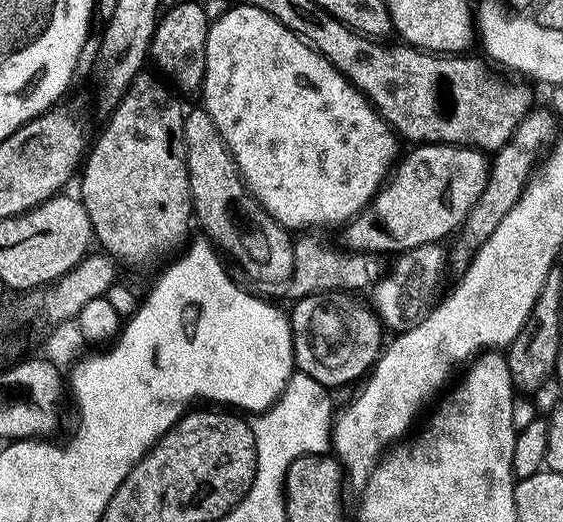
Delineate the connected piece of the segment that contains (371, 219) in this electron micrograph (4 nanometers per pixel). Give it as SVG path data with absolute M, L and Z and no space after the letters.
M418 145L406 160L397 164L388 186L379 192L378 198L345 228L346 243L354 253L378 253L394 251L403 253L418 250L421 246L441 244L449 235L454 236L466 225L466 218L480 201L490 181L492 163L483 152L461 145Z

